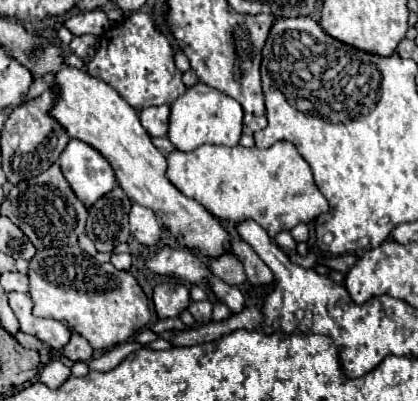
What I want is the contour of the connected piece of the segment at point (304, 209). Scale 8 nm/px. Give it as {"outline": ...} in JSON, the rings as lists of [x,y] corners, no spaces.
{"outline":[[[278,142],[266,150],[216,144],[200,146],[192,152],[174,150],[168,156],[166,176],[182,194],[200,202],[216,218],[228,220],[232,227],[238,220],[252,218],[266,228],[270,238],[328,210],[328,202],[318,190],[308,162],[290,142]]]}

